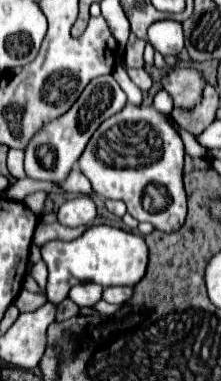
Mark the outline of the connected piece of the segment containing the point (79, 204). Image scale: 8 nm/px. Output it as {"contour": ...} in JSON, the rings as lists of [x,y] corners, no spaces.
{"contour":[[[80,195],[80,197],[68,199],[64,205],[60,205],[56,217],[58,217],[58,223],[62,223],[66,227],[80,227],[80,225],[94,221],[96,205],[90,197]]]}

